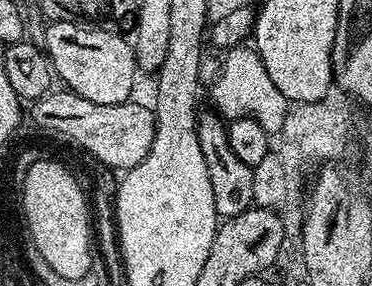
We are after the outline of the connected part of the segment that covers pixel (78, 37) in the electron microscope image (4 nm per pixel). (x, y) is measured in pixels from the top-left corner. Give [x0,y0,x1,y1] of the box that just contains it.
[43,21,139,105]

